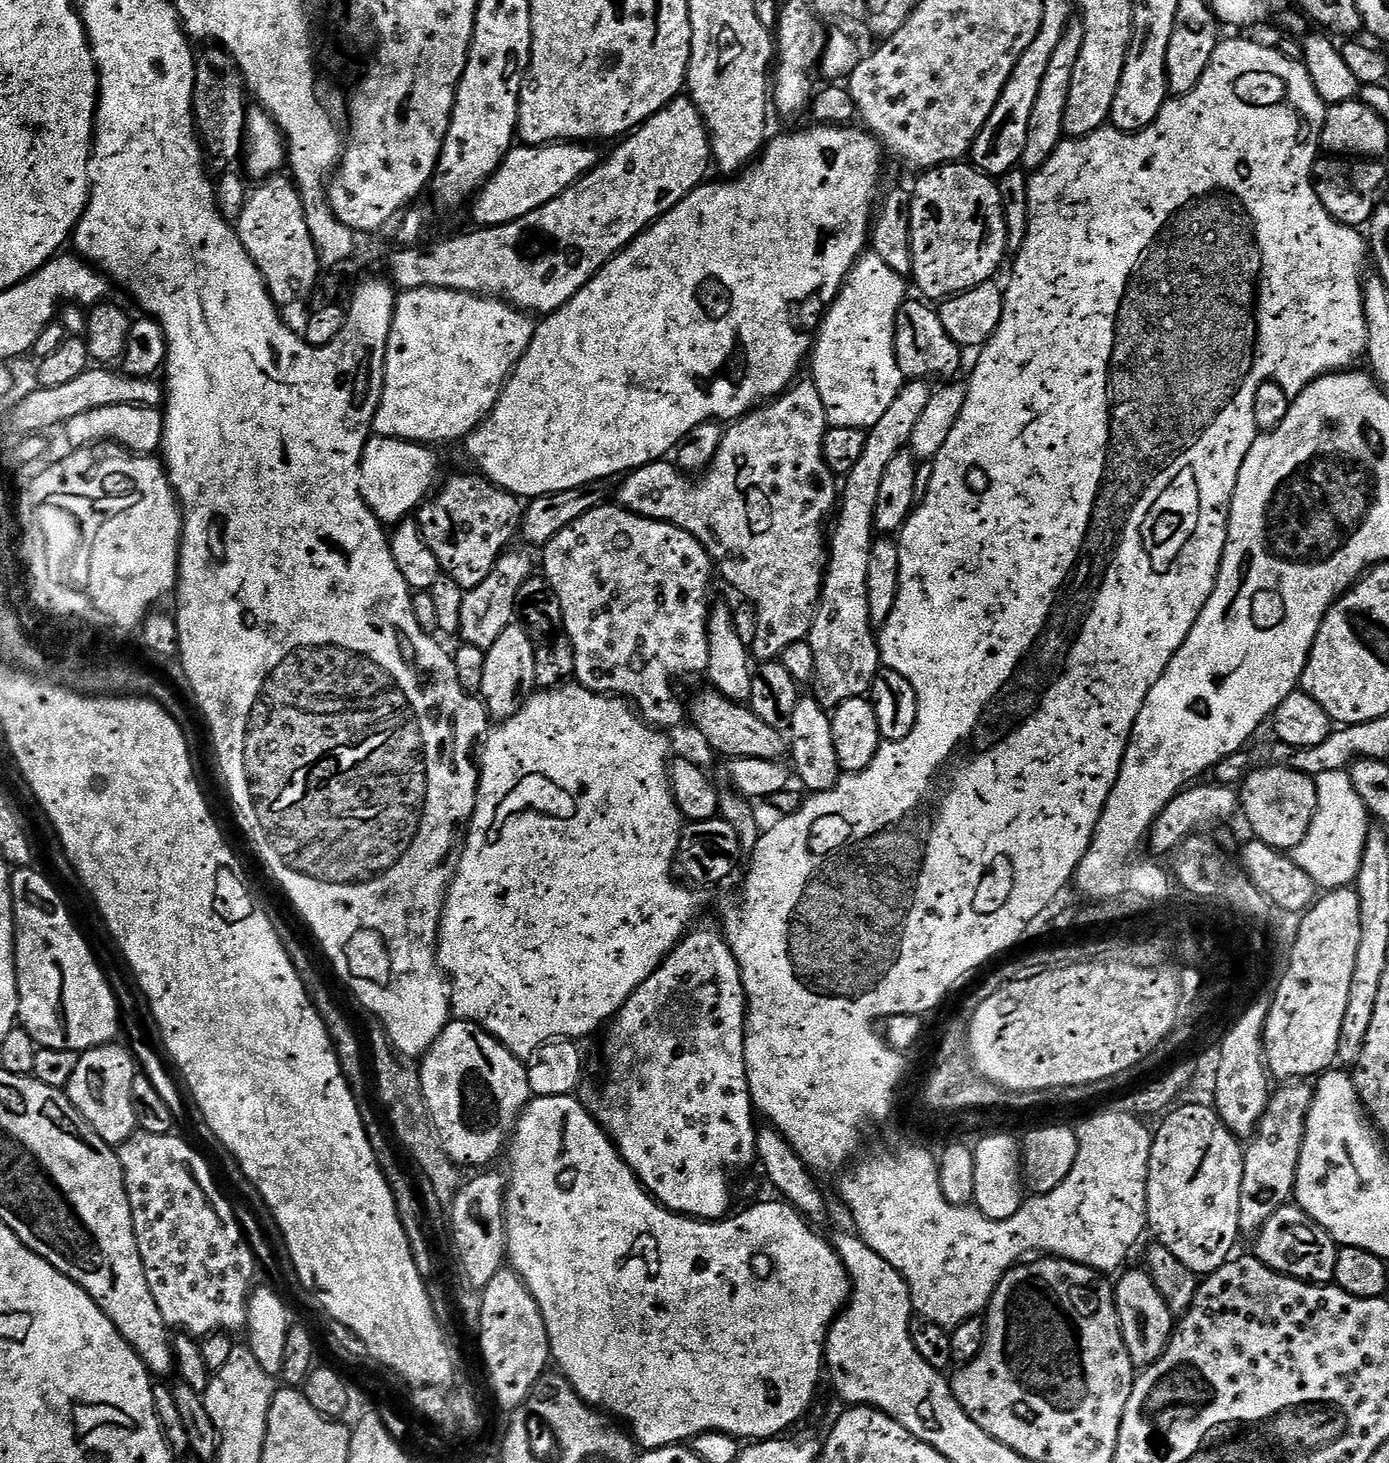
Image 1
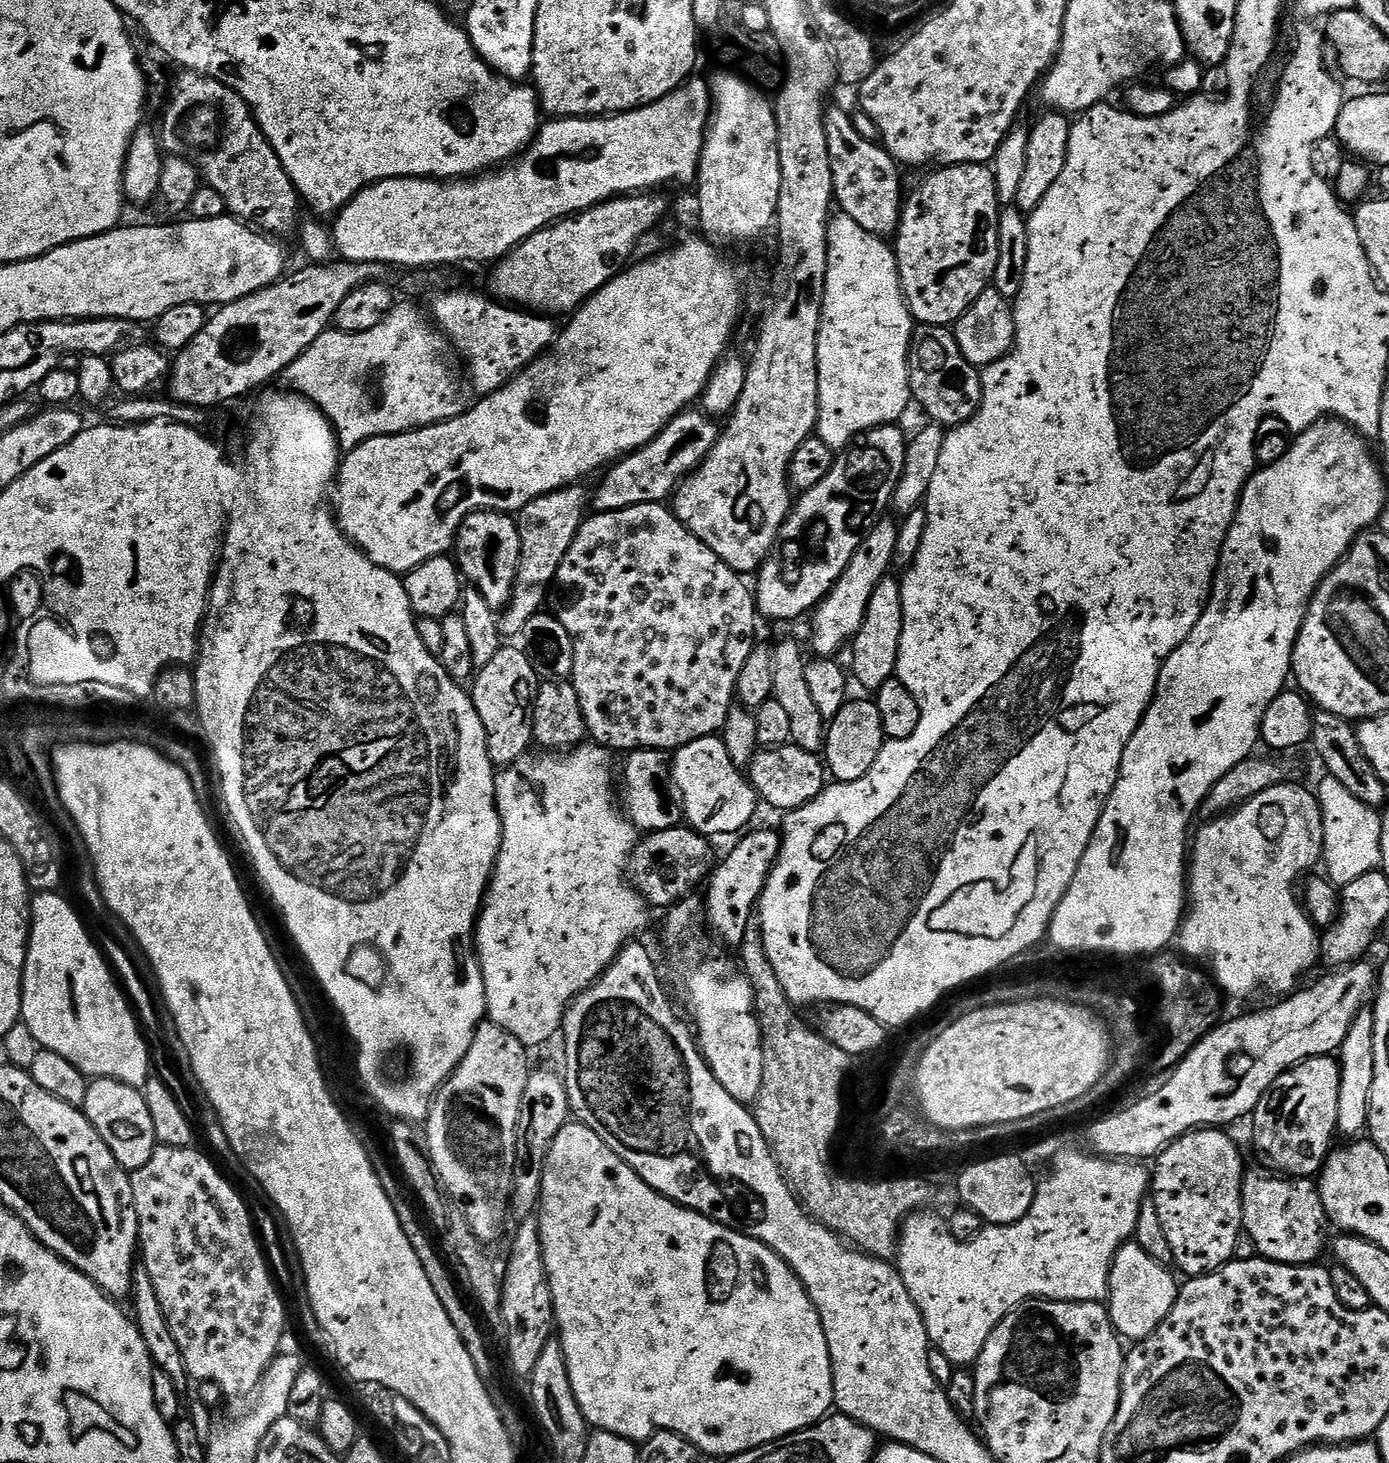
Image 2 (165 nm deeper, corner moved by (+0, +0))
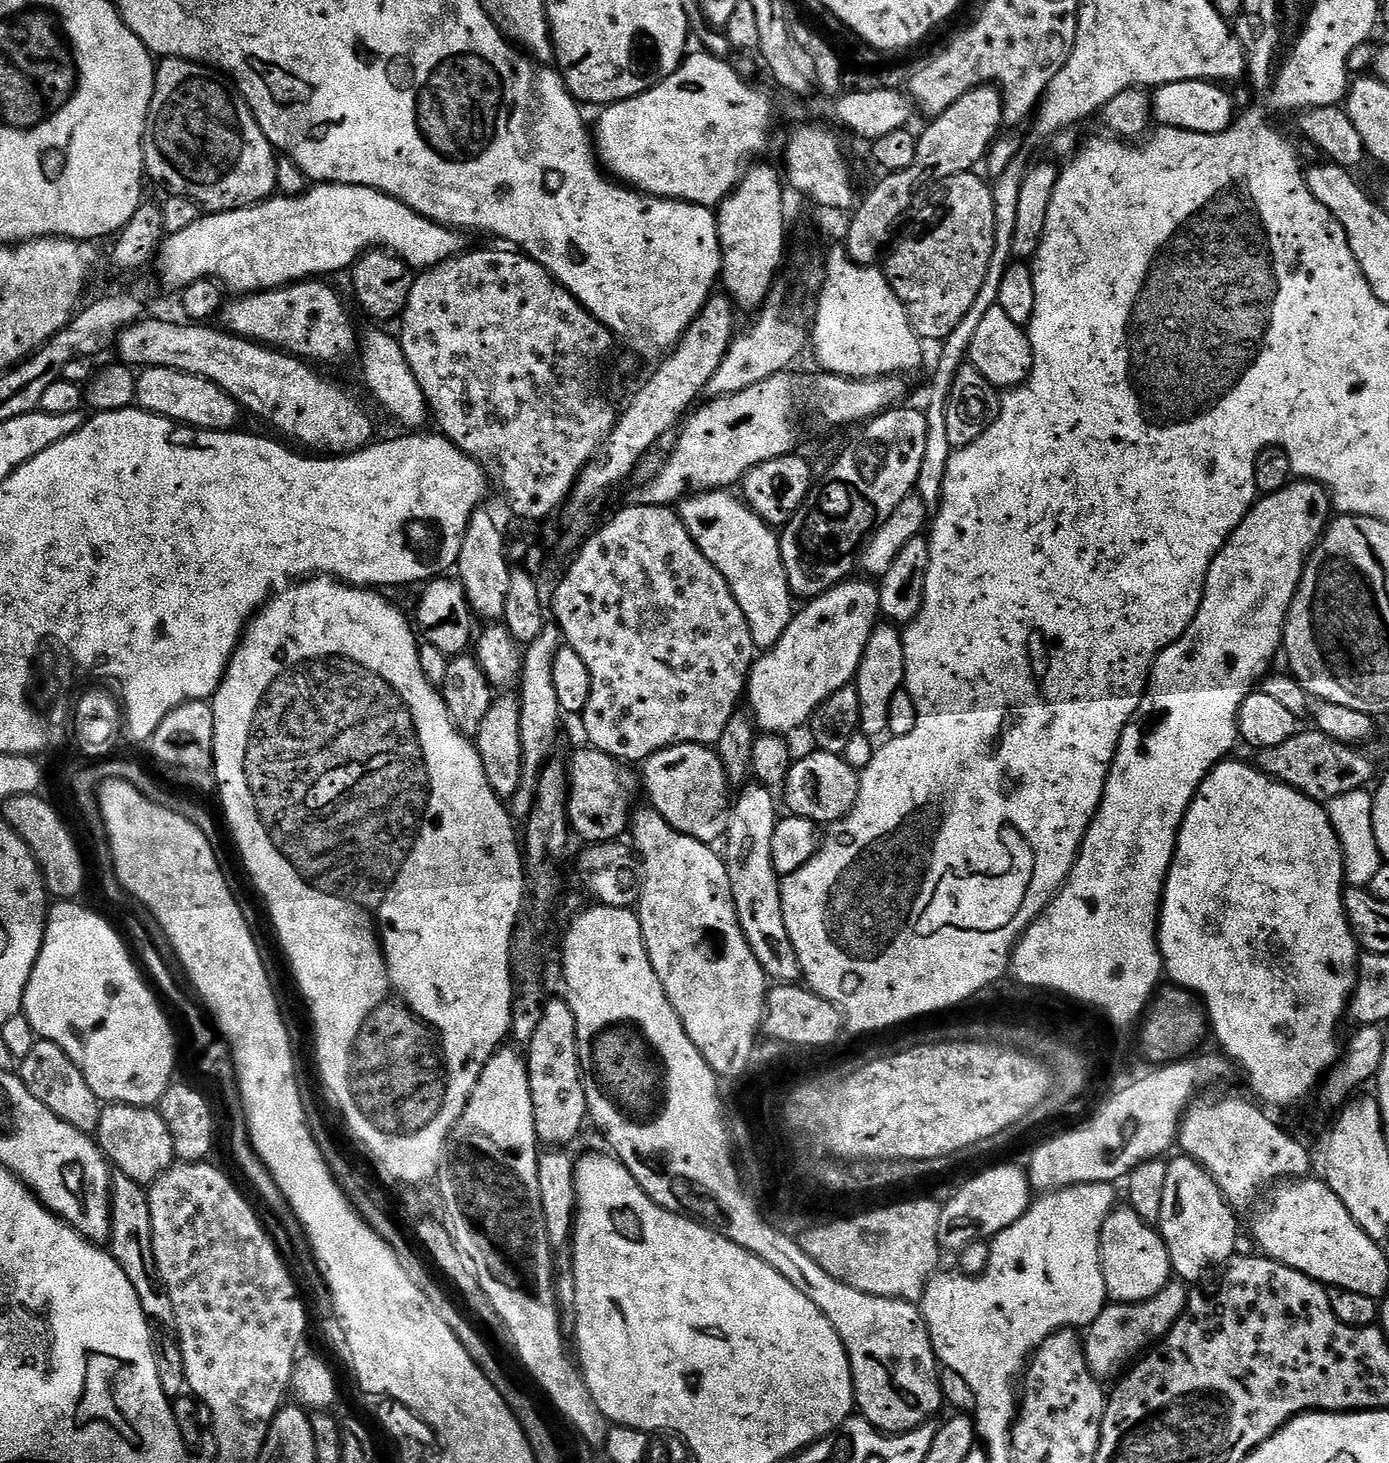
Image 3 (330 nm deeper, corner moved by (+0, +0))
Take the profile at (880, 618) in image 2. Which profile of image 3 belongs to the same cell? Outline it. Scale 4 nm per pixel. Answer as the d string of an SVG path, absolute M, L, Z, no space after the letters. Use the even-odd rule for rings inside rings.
M888 622L877 623L866 642L854 686L860 699L859 731L869 738L883 737L888 730L890 698L904 688L904 637L899 627Z

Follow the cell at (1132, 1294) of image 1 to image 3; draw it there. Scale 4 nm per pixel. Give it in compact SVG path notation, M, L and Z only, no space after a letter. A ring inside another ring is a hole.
M1127 1206L1113 1208L1100 1235L1100 1265L1109 1301L1117 1304L1141 1304L1161 1292L1173 1279L1172 1263L1164 1239L1153 1225L1142 1222Z

